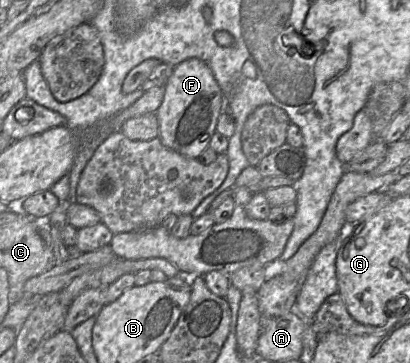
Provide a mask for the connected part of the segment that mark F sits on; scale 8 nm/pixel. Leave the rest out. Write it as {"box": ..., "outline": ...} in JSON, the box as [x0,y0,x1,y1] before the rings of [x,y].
{"box":[156,58,226,159],"outline":[[[199,58],[186,59],[174,67],[165,86],[164,100],[156,112],[159,121],[159,138],[166,147],[196,159],[209,146],[216,132],[218,118],[224,111],[226,111],[226,99],[211,68]]]}

